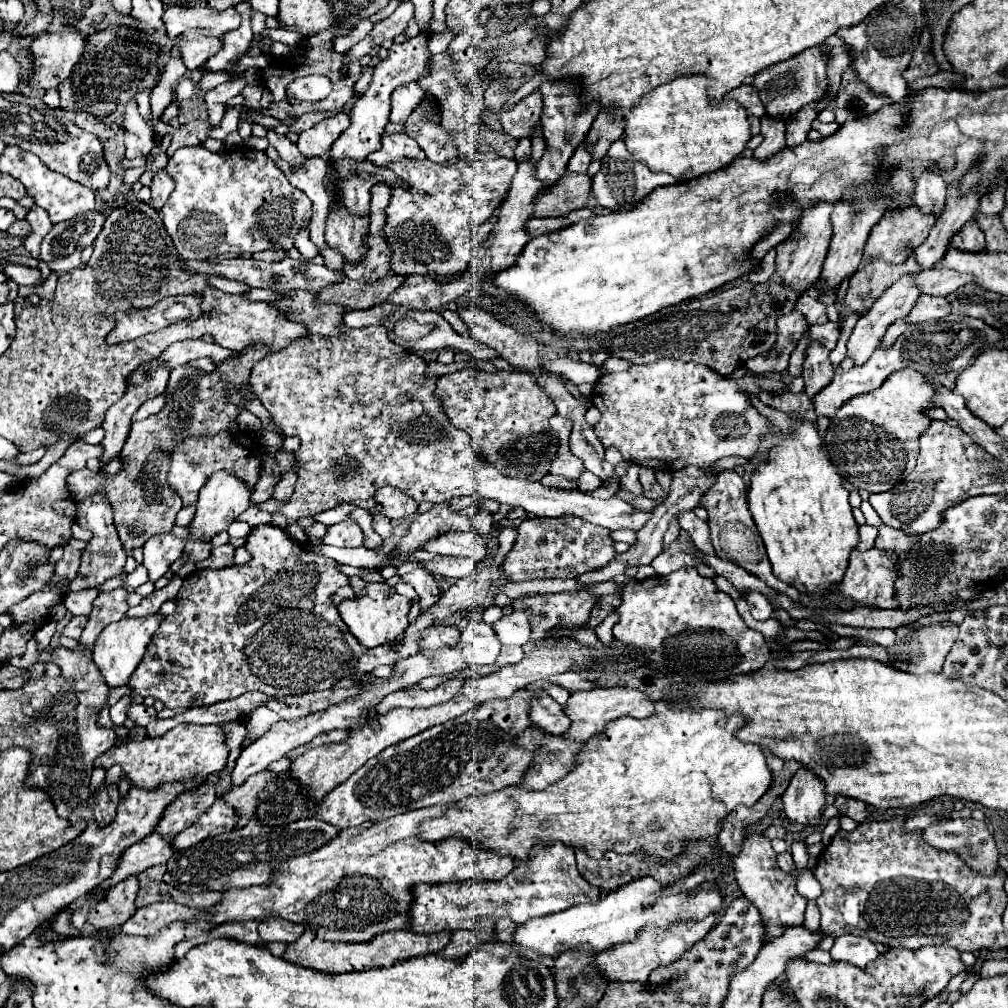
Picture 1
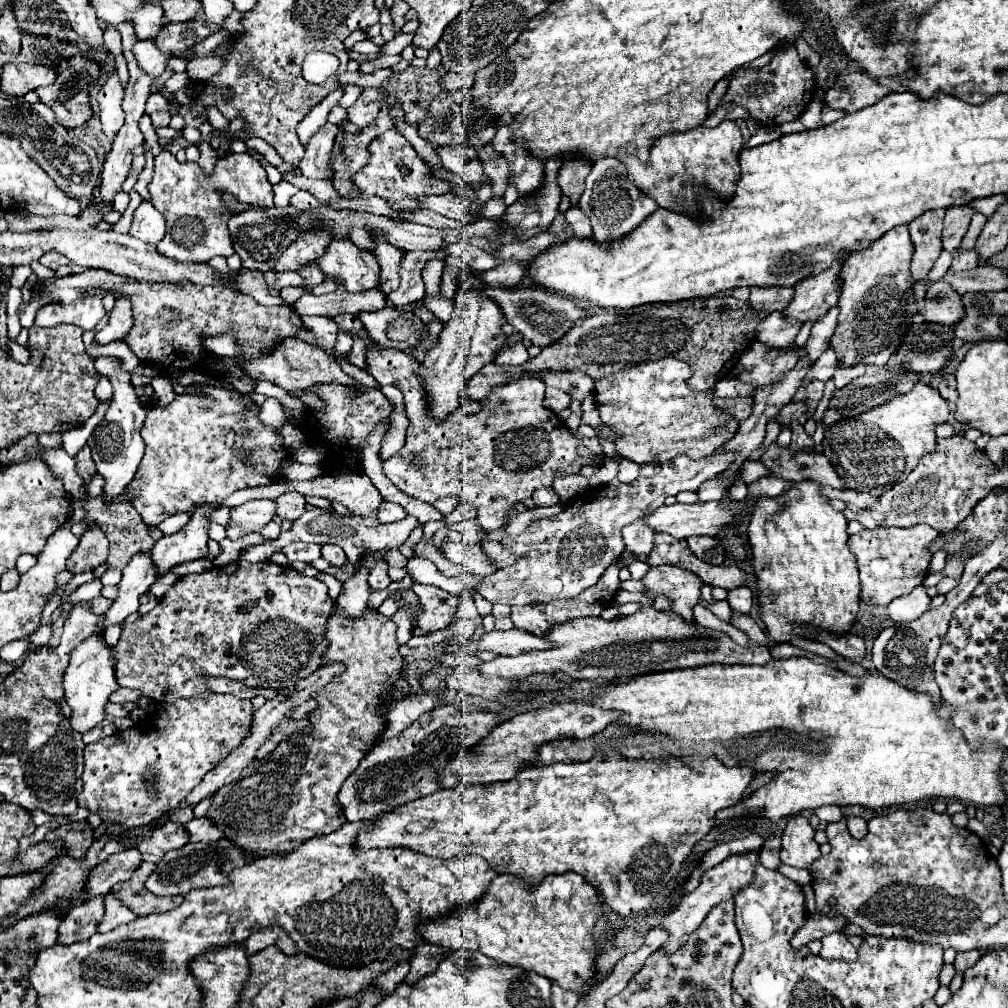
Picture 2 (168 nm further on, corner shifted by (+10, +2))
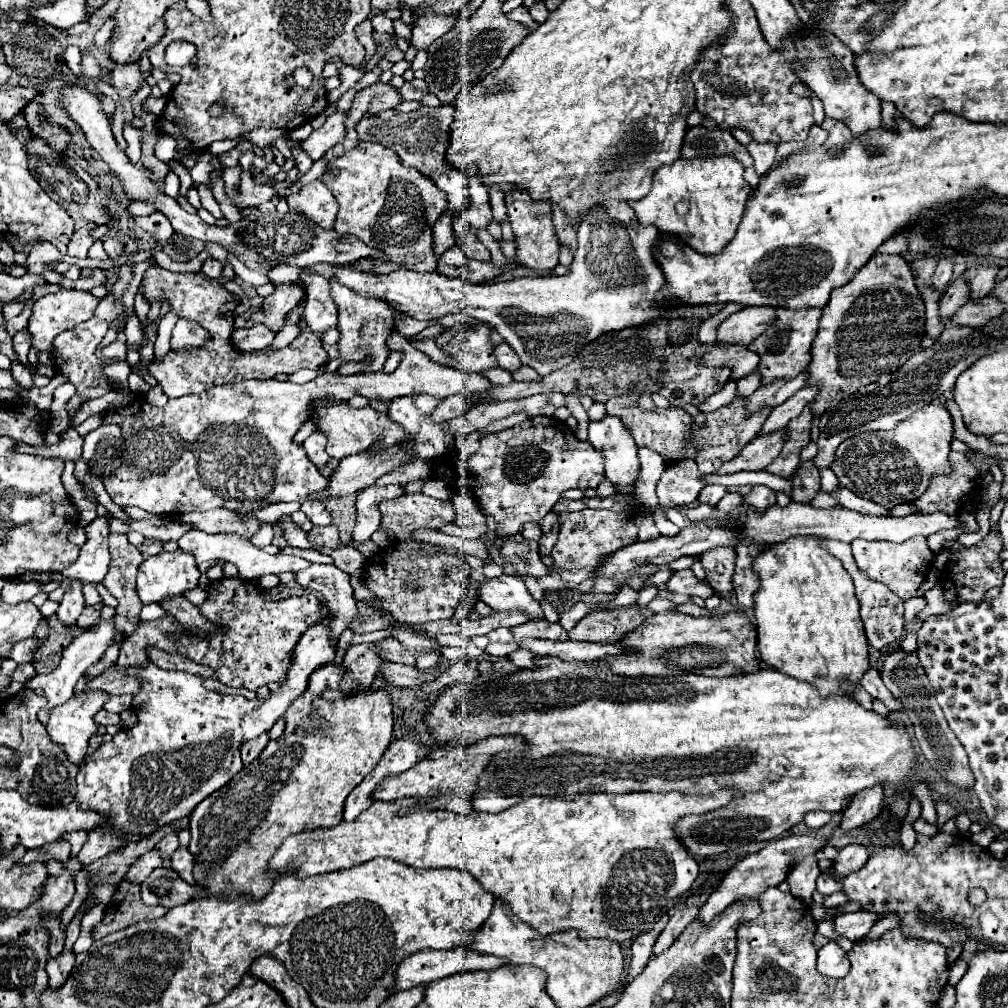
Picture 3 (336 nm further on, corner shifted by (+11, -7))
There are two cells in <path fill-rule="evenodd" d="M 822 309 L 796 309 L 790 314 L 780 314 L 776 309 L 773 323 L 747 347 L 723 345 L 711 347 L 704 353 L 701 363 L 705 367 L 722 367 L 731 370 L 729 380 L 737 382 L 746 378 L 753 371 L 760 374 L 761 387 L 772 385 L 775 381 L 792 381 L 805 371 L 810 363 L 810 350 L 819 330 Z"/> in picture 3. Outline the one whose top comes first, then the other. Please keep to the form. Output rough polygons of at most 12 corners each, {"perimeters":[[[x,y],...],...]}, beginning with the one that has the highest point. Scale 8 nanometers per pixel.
{"perimeters":[[[822,309],[780,314],[747,348],[761,387],[810,363]],[[746,346],[711,347],[701,363],[731,370],[737,382],[756,371],[759,357]]]}

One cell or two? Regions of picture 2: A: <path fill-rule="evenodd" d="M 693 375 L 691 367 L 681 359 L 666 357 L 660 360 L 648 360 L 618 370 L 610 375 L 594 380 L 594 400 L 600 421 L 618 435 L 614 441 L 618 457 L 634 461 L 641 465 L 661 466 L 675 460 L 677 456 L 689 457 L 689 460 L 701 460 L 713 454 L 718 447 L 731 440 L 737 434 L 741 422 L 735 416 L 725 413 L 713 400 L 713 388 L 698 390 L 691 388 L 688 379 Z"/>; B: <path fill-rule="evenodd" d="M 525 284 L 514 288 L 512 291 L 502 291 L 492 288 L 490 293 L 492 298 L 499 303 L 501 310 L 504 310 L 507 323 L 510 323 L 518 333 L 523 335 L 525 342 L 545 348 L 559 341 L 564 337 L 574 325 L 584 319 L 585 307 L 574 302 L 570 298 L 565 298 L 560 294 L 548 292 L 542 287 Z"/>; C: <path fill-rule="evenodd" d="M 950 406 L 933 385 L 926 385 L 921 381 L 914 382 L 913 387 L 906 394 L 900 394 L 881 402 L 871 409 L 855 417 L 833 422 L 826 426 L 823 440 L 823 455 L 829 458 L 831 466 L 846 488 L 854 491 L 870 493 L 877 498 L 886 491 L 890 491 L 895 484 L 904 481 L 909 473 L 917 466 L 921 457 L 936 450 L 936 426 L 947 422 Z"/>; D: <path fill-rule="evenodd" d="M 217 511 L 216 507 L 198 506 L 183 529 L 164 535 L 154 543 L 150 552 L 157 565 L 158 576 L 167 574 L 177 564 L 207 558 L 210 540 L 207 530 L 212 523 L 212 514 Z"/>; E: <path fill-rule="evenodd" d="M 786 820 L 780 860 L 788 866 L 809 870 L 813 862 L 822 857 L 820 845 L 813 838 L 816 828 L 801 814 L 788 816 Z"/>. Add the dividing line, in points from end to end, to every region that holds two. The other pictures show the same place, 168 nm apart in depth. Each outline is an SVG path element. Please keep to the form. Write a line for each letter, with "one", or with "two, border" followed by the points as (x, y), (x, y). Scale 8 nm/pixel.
A: one
B: one
C: one
D: one
E: one

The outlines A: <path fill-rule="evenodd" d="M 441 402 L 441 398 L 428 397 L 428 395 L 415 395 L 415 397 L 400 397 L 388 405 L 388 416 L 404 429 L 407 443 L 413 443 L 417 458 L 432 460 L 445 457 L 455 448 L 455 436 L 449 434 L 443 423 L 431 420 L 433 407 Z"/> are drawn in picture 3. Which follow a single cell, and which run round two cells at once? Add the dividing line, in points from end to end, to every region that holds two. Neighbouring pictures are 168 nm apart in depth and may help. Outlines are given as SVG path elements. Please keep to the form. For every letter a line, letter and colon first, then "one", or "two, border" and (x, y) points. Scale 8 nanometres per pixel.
A: one

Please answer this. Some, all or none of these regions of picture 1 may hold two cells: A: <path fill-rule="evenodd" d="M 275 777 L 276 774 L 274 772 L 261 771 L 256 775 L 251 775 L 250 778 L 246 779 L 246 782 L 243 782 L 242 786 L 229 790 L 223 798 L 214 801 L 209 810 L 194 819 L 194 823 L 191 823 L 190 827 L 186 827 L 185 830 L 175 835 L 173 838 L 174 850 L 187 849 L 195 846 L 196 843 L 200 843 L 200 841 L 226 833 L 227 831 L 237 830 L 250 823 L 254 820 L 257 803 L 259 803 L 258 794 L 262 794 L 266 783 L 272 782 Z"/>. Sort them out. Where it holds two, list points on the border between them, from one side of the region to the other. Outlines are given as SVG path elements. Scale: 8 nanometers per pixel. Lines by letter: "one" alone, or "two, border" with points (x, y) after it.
A: two, border (223, 798), (237, 816), (237, 820), (233, 825), (234, 829)

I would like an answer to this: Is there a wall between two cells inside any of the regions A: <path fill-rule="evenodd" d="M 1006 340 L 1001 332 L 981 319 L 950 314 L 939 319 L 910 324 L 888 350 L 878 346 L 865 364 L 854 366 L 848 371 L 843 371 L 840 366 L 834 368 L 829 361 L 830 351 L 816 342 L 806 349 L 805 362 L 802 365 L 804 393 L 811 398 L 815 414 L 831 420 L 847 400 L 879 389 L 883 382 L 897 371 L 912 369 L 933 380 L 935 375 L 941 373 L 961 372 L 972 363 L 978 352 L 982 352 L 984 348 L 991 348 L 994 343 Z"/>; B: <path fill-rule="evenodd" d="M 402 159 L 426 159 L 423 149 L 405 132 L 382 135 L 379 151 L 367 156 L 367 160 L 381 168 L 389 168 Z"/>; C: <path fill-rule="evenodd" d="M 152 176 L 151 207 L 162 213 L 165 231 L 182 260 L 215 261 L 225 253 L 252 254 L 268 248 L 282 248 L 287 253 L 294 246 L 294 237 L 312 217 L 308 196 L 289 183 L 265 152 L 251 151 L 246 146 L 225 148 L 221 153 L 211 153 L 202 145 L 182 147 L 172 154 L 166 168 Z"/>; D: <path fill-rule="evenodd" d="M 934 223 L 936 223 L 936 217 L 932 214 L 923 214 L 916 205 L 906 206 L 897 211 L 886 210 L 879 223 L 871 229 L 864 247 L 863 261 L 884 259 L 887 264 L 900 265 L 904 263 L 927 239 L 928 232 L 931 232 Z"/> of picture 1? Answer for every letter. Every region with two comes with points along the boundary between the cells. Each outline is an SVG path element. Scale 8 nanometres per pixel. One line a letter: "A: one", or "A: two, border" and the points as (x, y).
A: two, border (834, 368), (830, 381), (811, 398)
B: one
C: two, border (166, 168), (165, 171), (173, 180), (174, 186), (160, 211)
D: one

